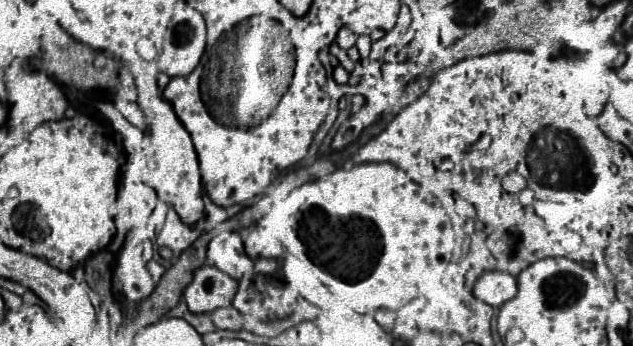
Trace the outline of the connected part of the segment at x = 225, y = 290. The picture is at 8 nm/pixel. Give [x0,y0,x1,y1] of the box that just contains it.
[183,266,237,314]

